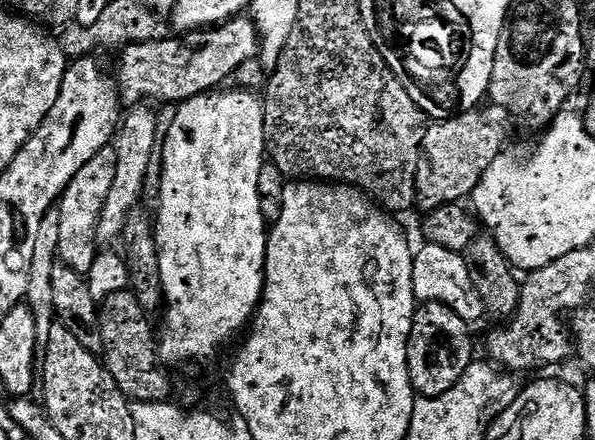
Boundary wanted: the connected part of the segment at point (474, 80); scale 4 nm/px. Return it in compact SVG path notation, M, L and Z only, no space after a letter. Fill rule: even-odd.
M466 21L466 47L454 45L454 37L446 27L433 23L432 34L435 35L435 45L424 43L424 37L414 34L410 27L405 27L399 33L379 31L373 34L374 44L378 46L380 55L388 63L388 67L400 79L404 91L412 95L412 103L422 109L427 118L434 121L446 121L459 113L469 113L477 110L478 105L490 92L492 79L492 63L494 57L478 57L478 45L474 45L474 21ZM406 57L412 60L406 65Z

